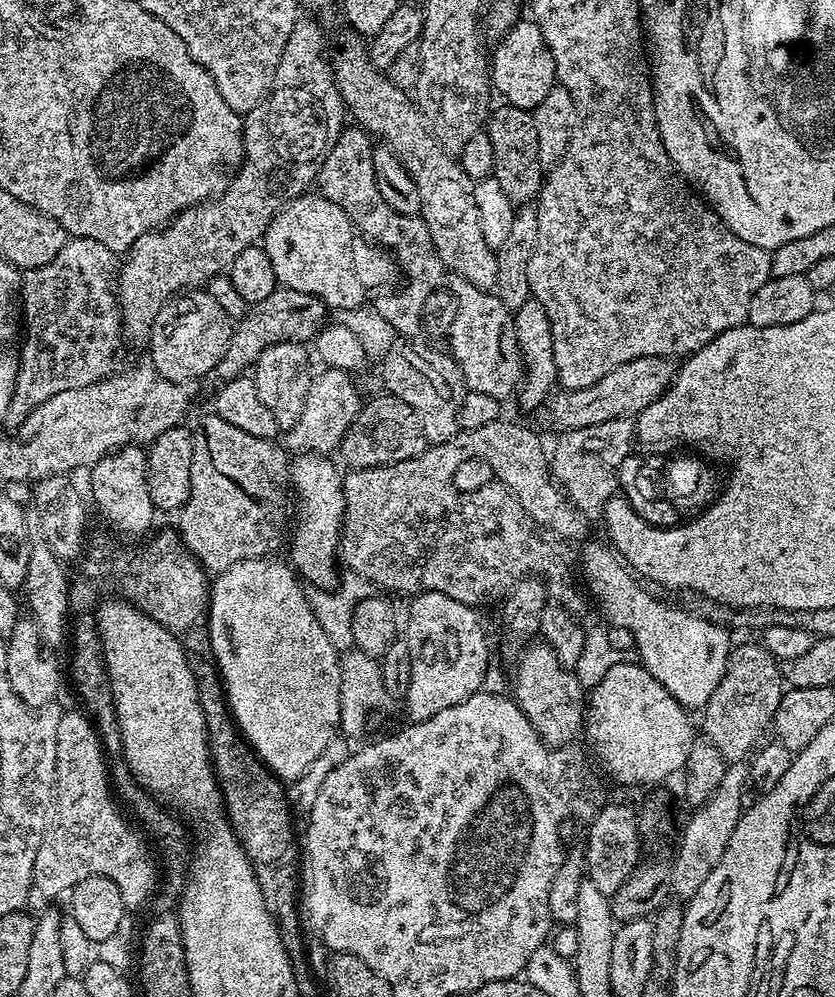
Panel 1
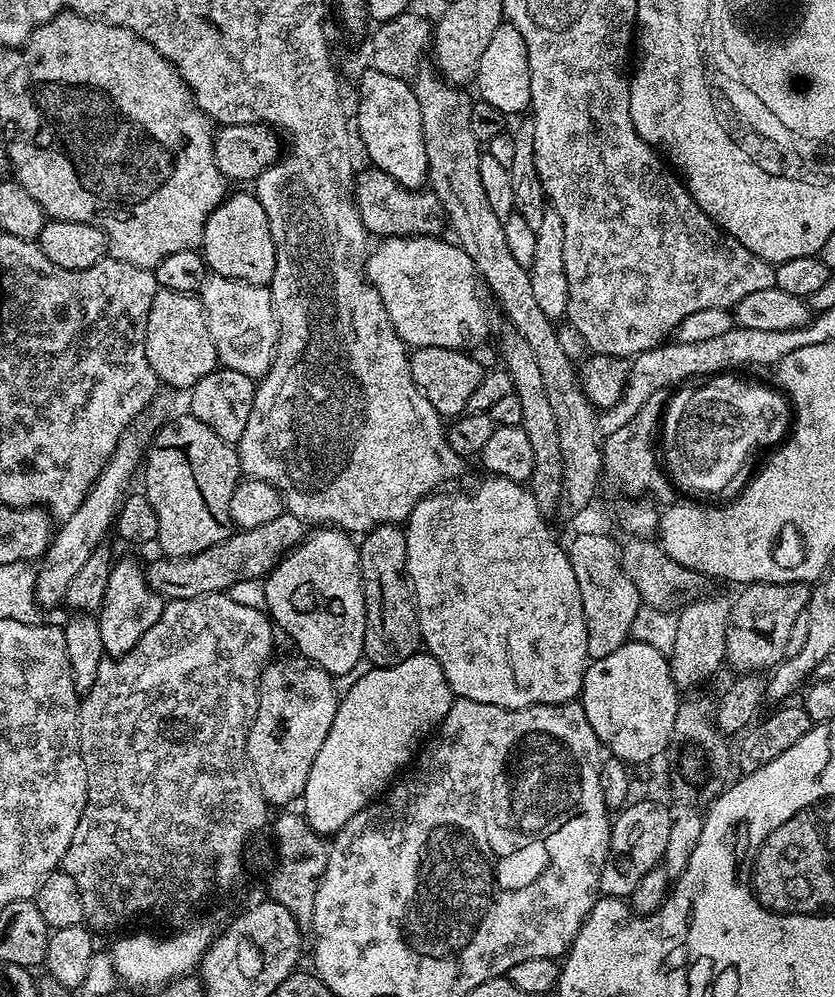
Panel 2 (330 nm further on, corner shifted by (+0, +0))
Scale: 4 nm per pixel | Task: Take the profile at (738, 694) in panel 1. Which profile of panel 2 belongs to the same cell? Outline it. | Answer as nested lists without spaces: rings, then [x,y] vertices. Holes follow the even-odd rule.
[[[749,584],[732,600],[726,626],[726,664],[740,674],[764,674],[786,657],[786,642],[794,618],[806,611],[810,588],[806,584]]]

